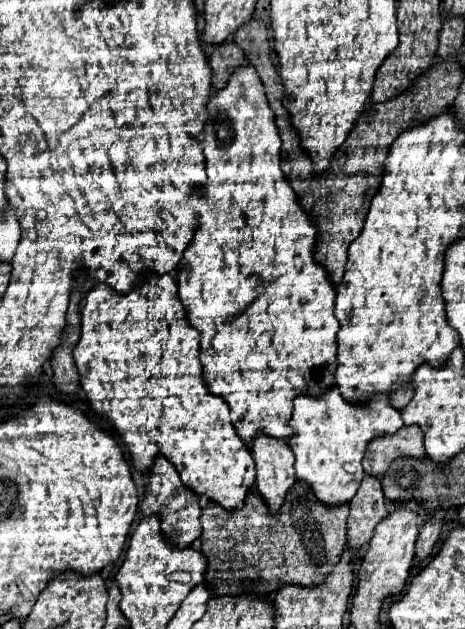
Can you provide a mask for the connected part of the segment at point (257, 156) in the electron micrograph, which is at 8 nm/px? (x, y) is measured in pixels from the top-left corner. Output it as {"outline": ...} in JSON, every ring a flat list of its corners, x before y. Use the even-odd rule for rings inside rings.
{"outline":[[250,62,244,66,238,66,232,76,228,78,226,86,222,90,214,90,210,94,210,100,206,104,208,120,204,124,204,156,206,156,206,172,208,172,208,184,202,186,202,194,206,198,206,214,202,211,202,223,198,223,198,230,190,242,190,248,184,250,180,270,176,274,178,282,178,296,188,310,190,324,200,332,200,362,202,362,202,374,206,378,206,384,210,386,212,394,222,396,230,406,232,424,236,426,240,438,250,446,252,438,258,432,288,440,292,436,290,428,290,416,292,416,292,400,298,394,320,394,326,388,334,384,334,372,336,372,336,332,338,332,338,320,334,318,334,284,326,278,326,270,314,262,314,240,316,240,316,224,306,214,306,210,300,206,298,196,294,194,290,182,286,182,286,176,280,168,280,134,274,122,274,112,270,110,270,104,266,102,266,90,262,90,262,80,258,78,258,72]]}

